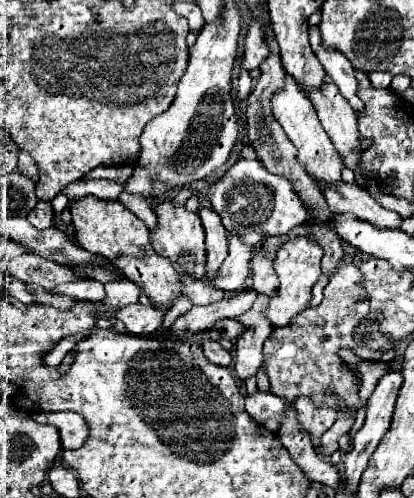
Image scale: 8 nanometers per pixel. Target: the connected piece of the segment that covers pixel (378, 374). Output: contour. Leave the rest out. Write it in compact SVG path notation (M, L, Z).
M343 351L341 353L341 357L345 359L345 361L349 361L353 367L357 367L359 369L359 373L361 373L361 377L365 377L367 379L367 383L361 383L361 401L363 403L367 403L367 399L369 399L369 395L371 395L371 391L375 389L375 385L377 385L377 381L389 371L389 363L383 363L383 361L365 361L365 359L359 359L353 351Z

